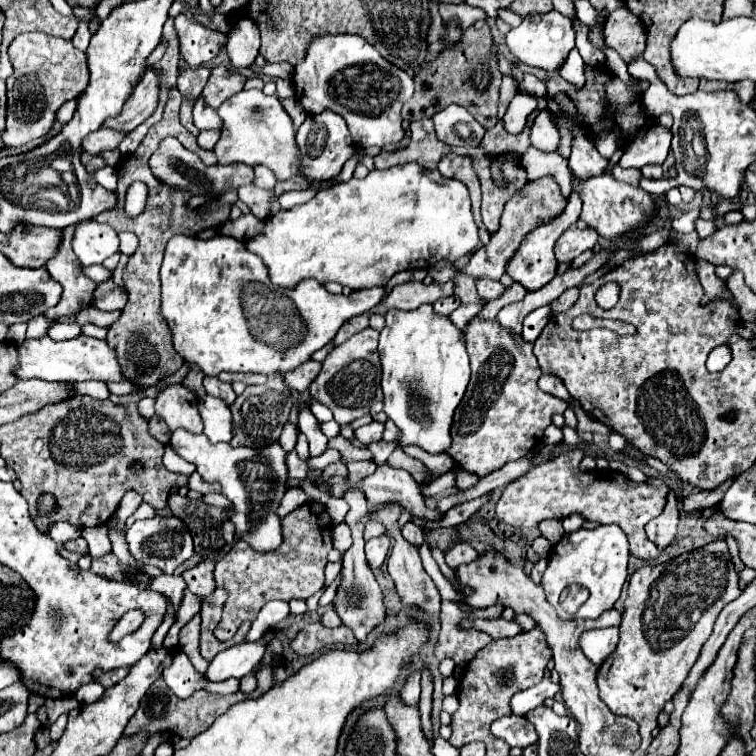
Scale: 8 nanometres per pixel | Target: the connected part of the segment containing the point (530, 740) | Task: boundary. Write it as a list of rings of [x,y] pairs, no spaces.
[[[507,715],[497,719],[491,725],[491,733],[507,741],[511,747],[521,747],[521,749],[537,743],[539,739],[533,725],[525,717],[519,717],[519,715]]]

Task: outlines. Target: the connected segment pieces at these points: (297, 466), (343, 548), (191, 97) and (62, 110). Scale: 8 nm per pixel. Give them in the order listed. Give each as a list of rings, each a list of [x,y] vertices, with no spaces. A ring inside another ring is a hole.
[[[291,451],[291,455],[285,457],[285,463],[287,463],[287,471],[289,471],[289,477],[299,477],[299,479],[305,479],[307,475],[307,461],[301,461],[297,457],[295,451]]]
[[[342,522],[333,528],[332,541],[333,548],[340,551],[342,559],[343,554],[351,547],[353,543],[351,530],[347,523]]]
[[[195,67],[193,71],[181,71],[179,73],[179,79],[177,79],[177,87],[179,87],[181,97],[183,97],[181,111],[179,111],[181,125],[189,133],[193,133],[193,135],[199,135],[199,129],[193,125],[191,109],[193,109],[195,99],[201,95],[201,91],[203,91],[209,75],[211,75],[211,67]]]
[[[70,100],[64,103],[58,110],[55,115],[57,121],[62,123],[68,122],[72,117],[77,107],[77,101]]]

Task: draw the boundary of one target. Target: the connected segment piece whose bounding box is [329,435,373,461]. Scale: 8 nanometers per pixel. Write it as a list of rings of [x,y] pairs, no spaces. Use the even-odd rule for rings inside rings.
[[[341,435],[335,437],[335,439],[329,439],[329,447],[337,449],[341,453],[343,461],[363,461],[363,459],[373,461],[373,455],[371,455],[369,449],[357,449],[347,439],[343,439]]]

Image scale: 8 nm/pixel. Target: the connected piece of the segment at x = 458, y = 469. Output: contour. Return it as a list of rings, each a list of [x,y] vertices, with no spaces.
[[[453,465],[453,469],[451,469],[453,473],[455,473],[455,487],[457,489],[469,489],[469,485],[475,485],[477,483],[477,475],[473,475],[473,473],[467,473],[461,465]]]

